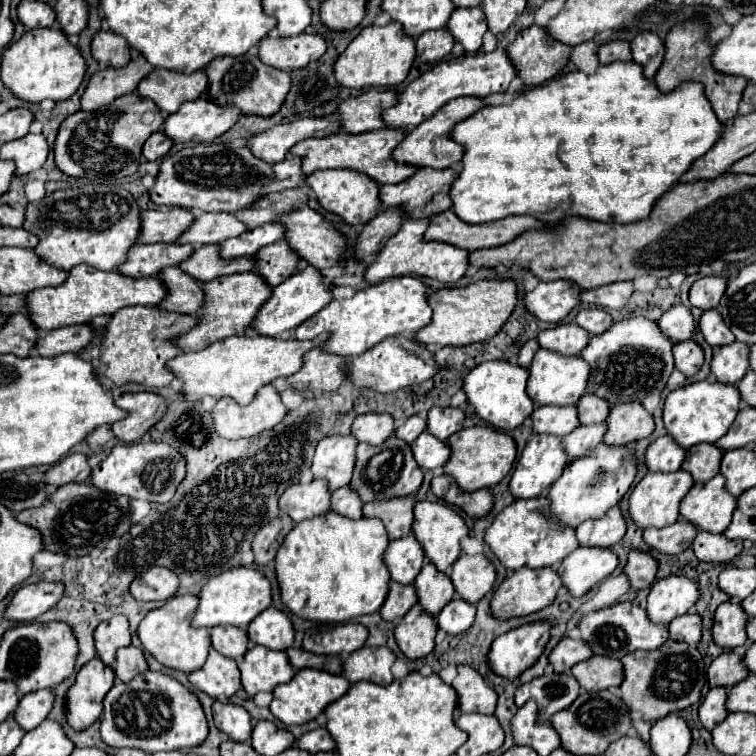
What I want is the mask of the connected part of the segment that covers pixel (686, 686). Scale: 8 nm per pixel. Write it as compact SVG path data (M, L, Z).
M667 640L657 650L635 650L623 660L625 680L621 684L621 700L631 712L641 712L643 720L655 722L667 714L675 714L699 702L705 686L705 666L697 646Z

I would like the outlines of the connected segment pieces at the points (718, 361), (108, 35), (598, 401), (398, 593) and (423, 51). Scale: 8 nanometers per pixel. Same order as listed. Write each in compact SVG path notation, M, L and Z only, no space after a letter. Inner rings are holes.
M731 342L721 346L713 354L711 372L717 380L725 384L739 382L749 370L749 346L743 342Z
M99 30L93 38L91 50L93 50L95 60L101 64L101 68L127 66L127 62L131 60L131 52L133 52L129 42L111 30Z
M583 394L577 408L579 408L581 424L599 424L605 422L605 418L609 416L611 404L595 394Z
M391 580L391 588L389 588L389 596L385 600L385 604L381 606L381 616L389 622L397 622L401 620L407 610L417 602L417 594L413 584L399 584L395 580Z
M447 28L425 32L417 38L417 62L439 62L449 56L455 46L455 38Z

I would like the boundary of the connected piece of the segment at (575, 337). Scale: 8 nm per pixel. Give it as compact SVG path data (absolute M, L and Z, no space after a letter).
M571 322L565 326L555 326L539 332L539 344L547 350L557 350L561 354L581 354L581 350L589 344L589 332L579 324Z

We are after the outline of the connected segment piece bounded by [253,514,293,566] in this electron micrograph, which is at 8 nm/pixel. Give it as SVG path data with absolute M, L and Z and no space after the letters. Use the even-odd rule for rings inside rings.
M281 514L279 518L275 518L267 526L263 526L253 538L255 564L259 564L259 566L271 564L291 528L293 528L293 520L287 514Z

